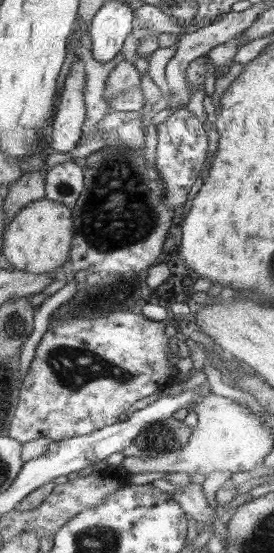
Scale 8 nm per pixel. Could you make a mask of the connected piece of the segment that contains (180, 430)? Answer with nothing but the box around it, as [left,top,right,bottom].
[134,417,194,457]

